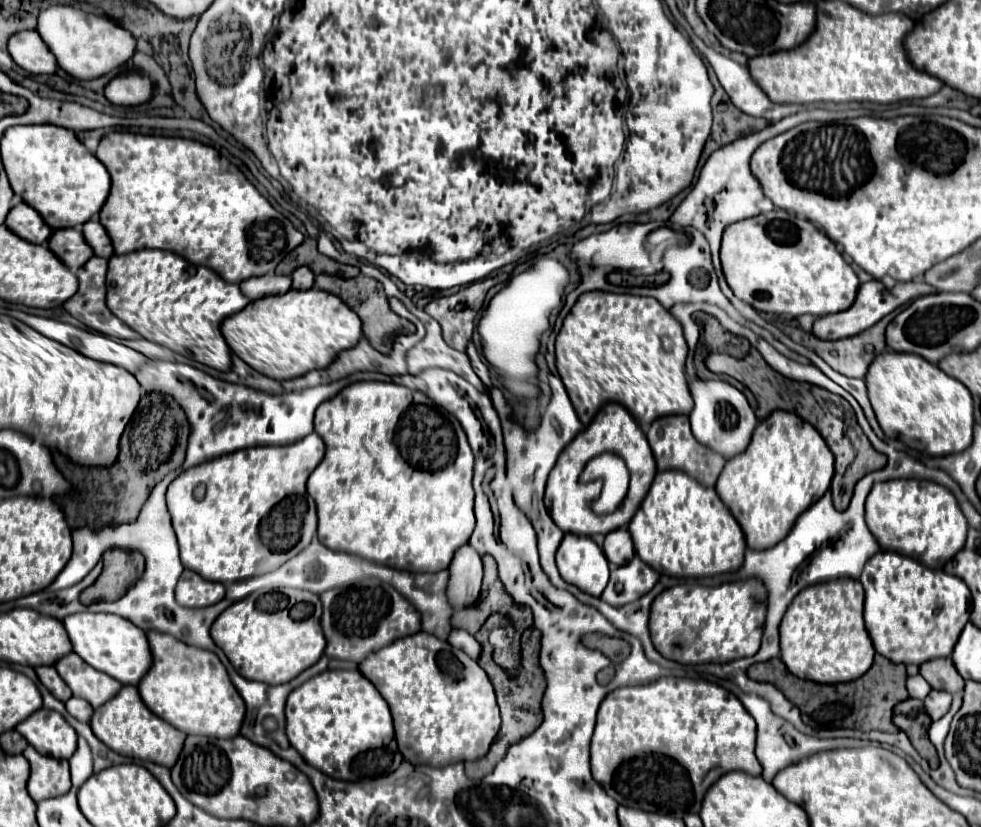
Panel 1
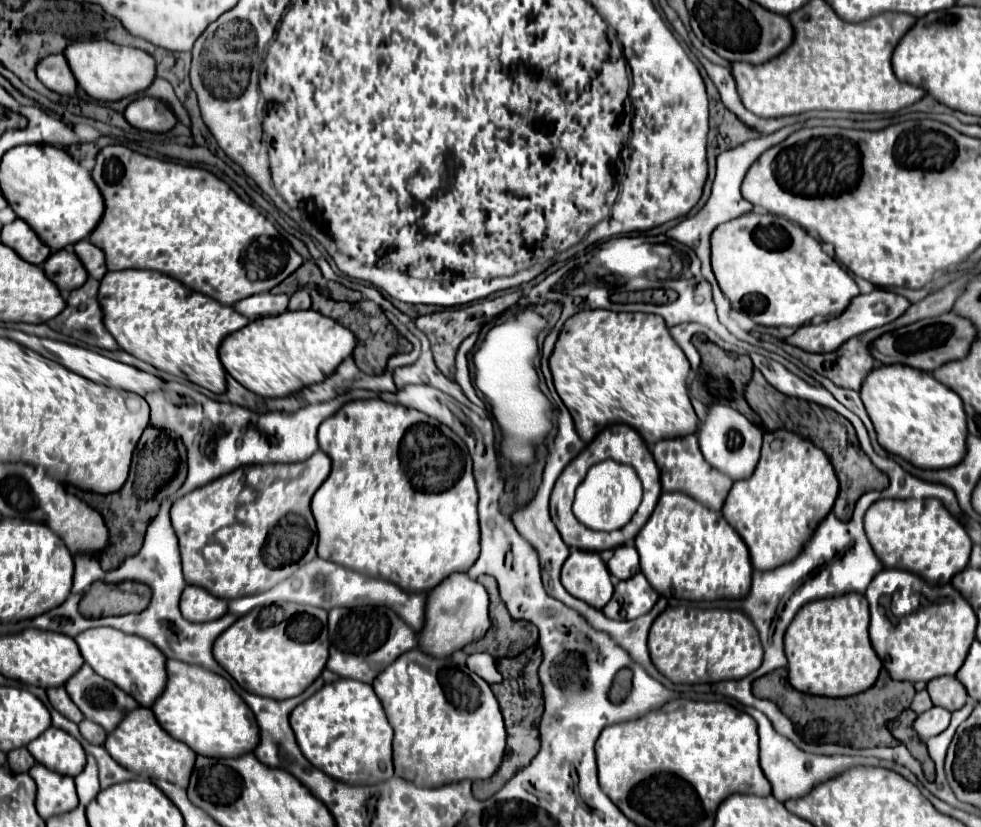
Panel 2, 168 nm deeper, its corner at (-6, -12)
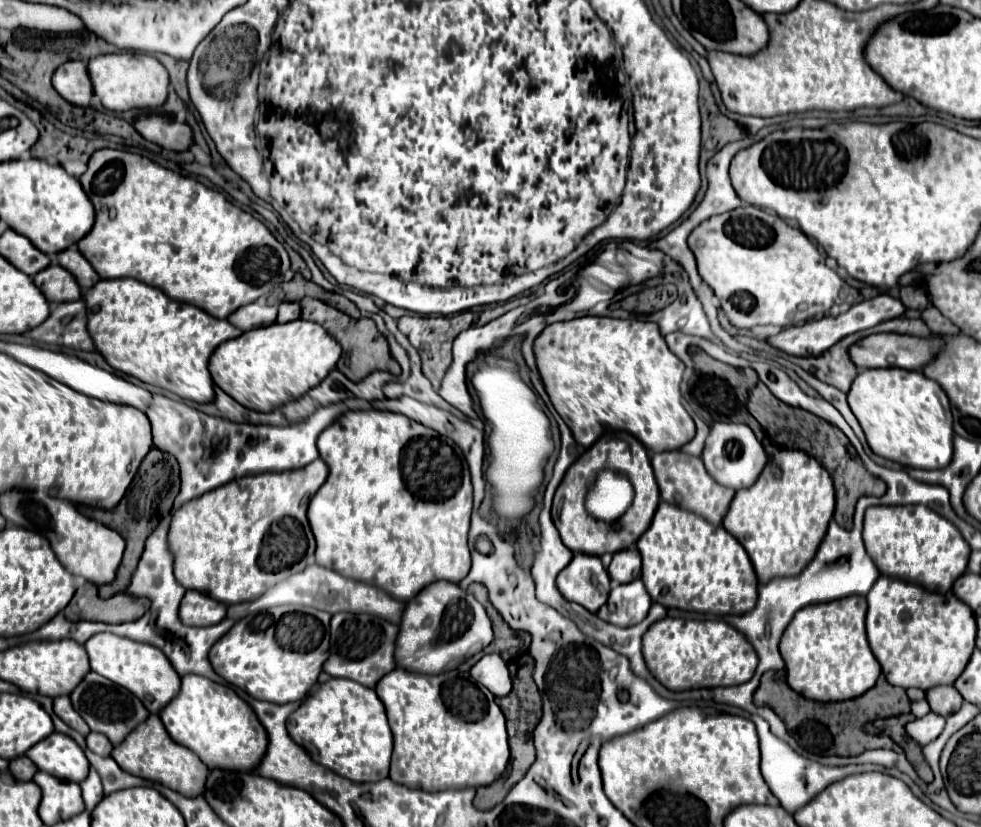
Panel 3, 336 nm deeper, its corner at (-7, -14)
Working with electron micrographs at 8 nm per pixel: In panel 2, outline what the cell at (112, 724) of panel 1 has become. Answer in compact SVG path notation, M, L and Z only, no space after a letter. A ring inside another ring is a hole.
M144 706L130 710L122 718L120 726L116 726L116 730L112 730L106 736L104 748L116 762L120 762L120 766L124 766L136 774L144 774L146 778L164 778L182 788L188 786L188 778L192 774L192 766L196 760L196 754L184 742L178 742L166 730L162 730L160 724L156 722L152 710L144 708Z

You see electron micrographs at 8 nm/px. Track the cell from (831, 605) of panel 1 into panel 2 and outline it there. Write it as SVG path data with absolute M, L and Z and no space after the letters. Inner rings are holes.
M844 594L802 606L784 636L790 684L800 692L830 698L854 696L868 690L882 668L868 638L868 624L868 602L862 594Z

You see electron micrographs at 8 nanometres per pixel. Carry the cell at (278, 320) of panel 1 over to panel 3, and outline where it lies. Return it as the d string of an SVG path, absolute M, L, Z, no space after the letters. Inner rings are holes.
M293 320L287 324L271 324L263 328L253 328L253 330L243 332L239 338L227 340L209 358L209 372L211 372L213 382L241 406L249 410L257 410L257 412L271 412L291 400L301 398L311 388L315 388L335 368L339 356L341 356L341 346L337 346L337 342L331 340L331 336L319 324Z

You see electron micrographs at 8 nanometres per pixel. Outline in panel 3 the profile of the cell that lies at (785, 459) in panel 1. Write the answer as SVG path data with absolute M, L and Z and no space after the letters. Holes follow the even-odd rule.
M765 440L765 448L769 452L769 464L765 466L765 472L761 472L759 480L745 490L739 490L729 506L729 512L723 520L725 530L739 540L739 544L747 550L759 584L767 584L773 578L789 578L797 576L809 560L813 560L825 532L829 526L829 520L835 510L835 490L829 472L809 454L801 450L777 450L773 444Z

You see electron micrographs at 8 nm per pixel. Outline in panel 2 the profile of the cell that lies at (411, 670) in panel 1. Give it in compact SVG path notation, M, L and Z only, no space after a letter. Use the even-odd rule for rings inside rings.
M414 648L396 662L392 662L374 680L374 692L380 698L388 722L394 728L394 768L396 776L410 780L424 788L436 788L460 780L484 780L490 778L504 756L506 730L498 708L498 700L478 674L462 670L450 658L434 658L420 648Z

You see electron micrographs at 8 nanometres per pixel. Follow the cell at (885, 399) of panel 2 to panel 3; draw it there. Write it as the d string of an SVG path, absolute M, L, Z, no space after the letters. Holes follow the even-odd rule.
M861 370L847 392L849 408L861 424L873 454L911 468L945 468L953 456L953 416L949 398L919 370Z

